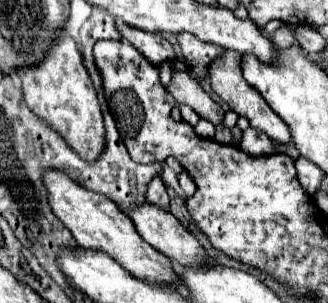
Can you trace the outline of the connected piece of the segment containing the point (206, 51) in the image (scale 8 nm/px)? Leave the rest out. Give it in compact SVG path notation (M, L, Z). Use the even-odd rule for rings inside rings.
M177 33L177 41L181 45L181 53L185 57L185 63L203 79L209 75L209 65L215 57L219 57L223 53L223 49L219 49L219 45L201 41L199 37L195 37L193 33Z

